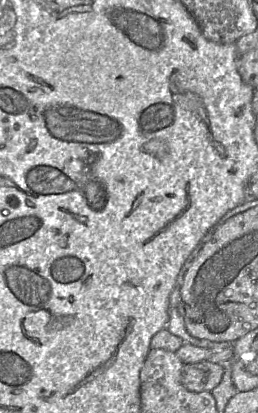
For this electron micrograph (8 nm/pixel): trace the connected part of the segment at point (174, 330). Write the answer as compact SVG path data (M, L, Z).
M206 237L200 243L198 248L195 251L190 253L190 258L188 262L184 262L180 272L177 276L175 286L171 292L170 300L169 300L169 321L167 323L166 329L169 330L172 334L180 337L184 342L206 348L213 352L219 352L220 350L224 349L228 345L232 345L231 343L221 343L221 342L214 342L209 341L206 339L198 339L193 337L189 334L185 327L184 319L180 314L179 311L179 303L181 297L181 287L184 281L185 274L190 267L191 263L198 255L204 244L210 239L211 237Z

